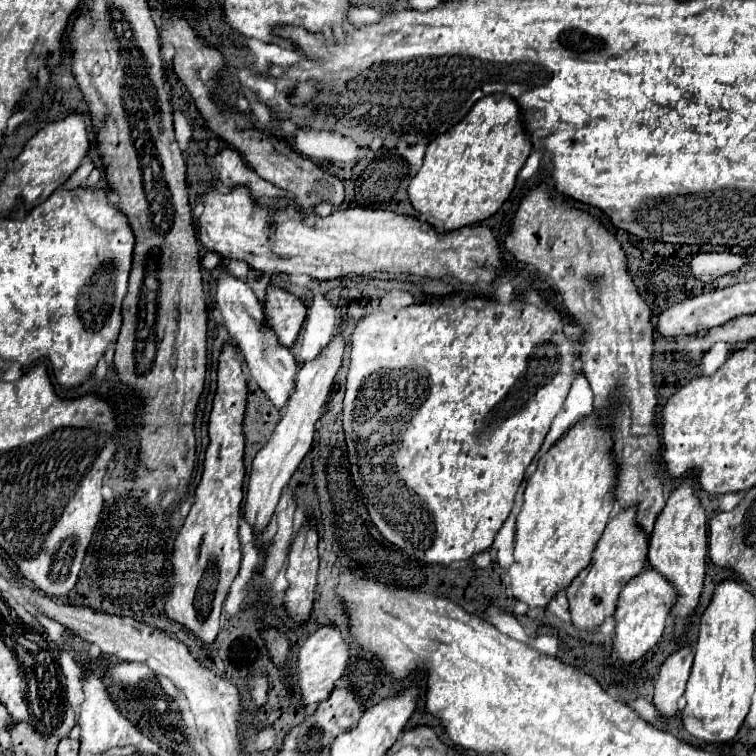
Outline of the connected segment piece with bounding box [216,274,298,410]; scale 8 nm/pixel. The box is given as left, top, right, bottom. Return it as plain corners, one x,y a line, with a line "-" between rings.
224,274
218,280
216,288
216,306
224,318
224,326
230,334
230,338
236,342
236,346
242,350
246,366
256,380
256,384
266,392
270,402
282,410
288,404
288,398
294,390
294,380
298,374
298,366
294,356
290,354
288,348
282,348
274,332
266,328
266,316
264,316
264,304
256,298
256,294
250,290
248,284

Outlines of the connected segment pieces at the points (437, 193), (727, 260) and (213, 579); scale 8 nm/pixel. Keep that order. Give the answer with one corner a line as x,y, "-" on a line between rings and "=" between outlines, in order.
506,94
500,100
484,96
462,122
428,144
424,164
408,186
412,208
440,234
494,216
510,198
516,174
532,152
530,146
518,104
=
700,252
690,260
690,272
700,282
712,282
720,276
734,274
746,264
746,258
728,252
=
226,344
218,364
218,390
210,414
210,446
206,450
204,474
196,488
196,502
174,542
172,574
174,586
164,602
164,614
186,626
202,644
212,644
220,632
220,612
230,584
240,570
238,518
244,480
244,436
242,418
246,408
246,376
234,344

